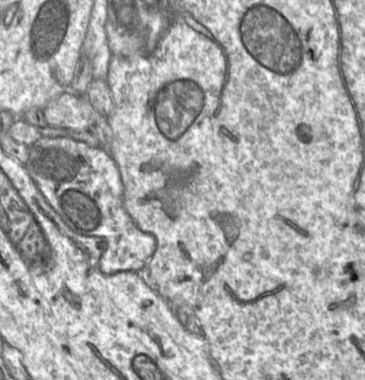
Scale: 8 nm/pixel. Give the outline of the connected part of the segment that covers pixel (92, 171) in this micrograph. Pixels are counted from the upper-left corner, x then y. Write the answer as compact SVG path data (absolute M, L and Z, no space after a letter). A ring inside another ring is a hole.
M42 137L30 147L25 167L46 201L69 228L81 235L98 236L106 240L106 248L98 262L100 271L109 274L124 270L140 271L146 267L156 249L156 238L140 230L126 211L120 172L107 150L91 147L70 137Z

